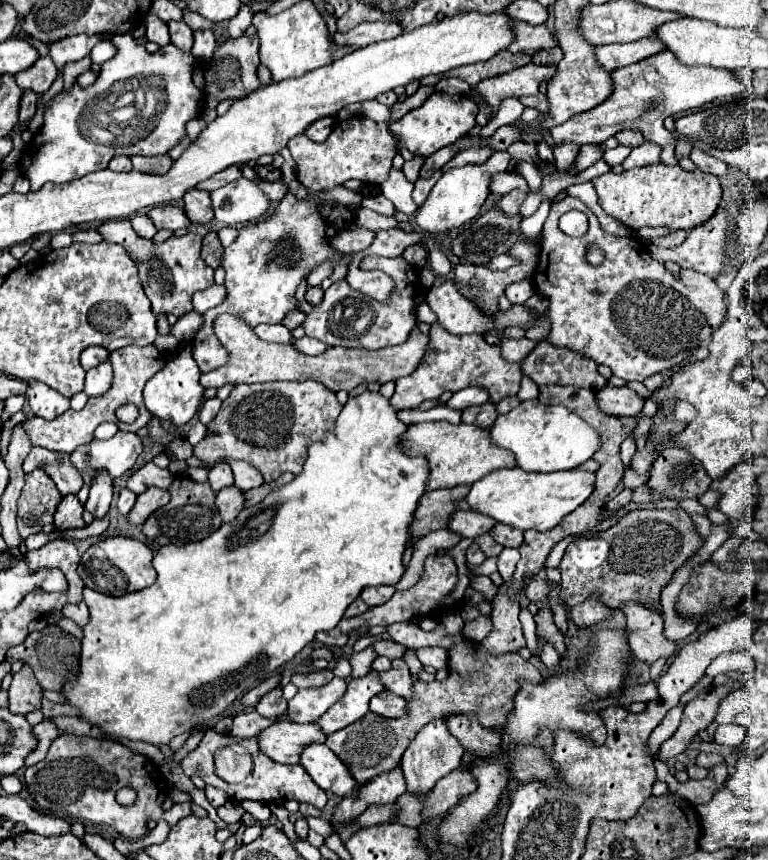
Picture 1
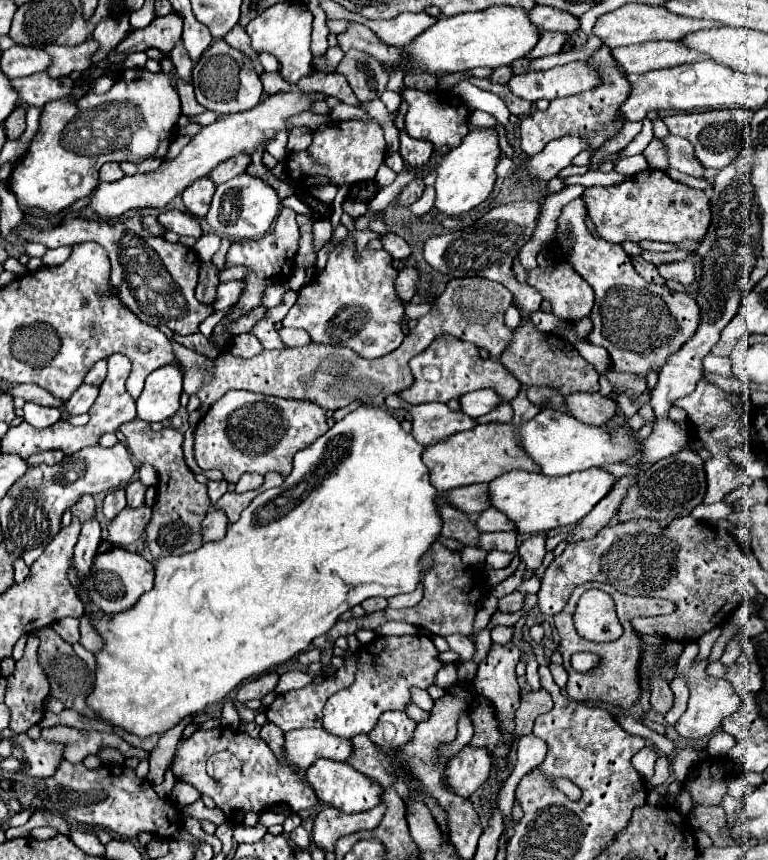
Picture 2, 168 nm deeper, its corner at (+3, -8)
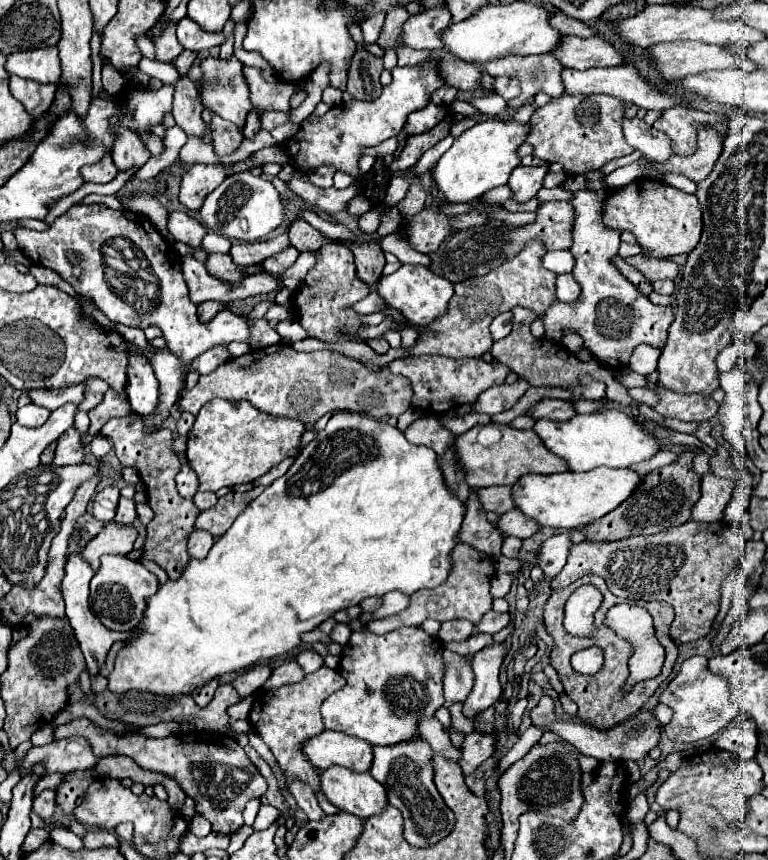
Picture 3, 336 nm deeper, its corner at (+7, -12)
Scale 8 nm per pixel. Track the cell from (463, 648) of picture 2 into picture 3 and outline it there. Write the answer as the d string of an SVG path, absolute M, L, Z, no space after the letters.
M451 620L451 622L443 622L441 630L439 630L439 640L443 644L447 642L463 642L473 634L473 626L467 620Z

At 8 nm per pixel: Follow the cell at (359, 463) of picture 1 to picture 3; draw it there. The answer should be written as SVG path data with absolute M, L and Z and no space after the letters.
M335 412L325 430L317 434L313 442L309 442L299 456L295 458L293 466L287 470L285 476L275 480L271 486L265 488L261 496L257 496L253 502L247 504L247 508L237 516L233 526L213 544L205 560L191 558L185 566L185 572L177 580L167 580L159 586L157 594L147 598L147 608L143 620L137 624L137 636L129 636L121 648L121 652L115 658L115 668L107 676L109 690L115 694L125 694L129 690L135 692L149 692L155 696L183 696L191 694L193 690L205 686L207 682L221 678L231 672L247 672L251 666L261 664L265 660L283 656L291 650L295 650L301 644L301 634L311 632L321 622L331 618L335 612L357 606L361 600L383 594L391 590L399 590L403 594L415 594L423 588L437 588L441 586L449 576L449 554L455 548L455 536L463 522L463 504L457 500L457 496L451 494L451 490L445 486L441 468L437 464L437 454L431 448L425 446L413 446L407 442L403 432L389 426L387 422L375 420L367 414L359 412Z

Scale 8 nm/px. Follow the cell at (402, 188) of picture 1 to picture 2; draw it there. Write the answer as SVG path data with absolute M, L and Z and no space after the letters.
M383 162L383 164L379 166L379 172L377 172L375 180L379 182L379 186L389 186L389 184L395 180L395 172Z

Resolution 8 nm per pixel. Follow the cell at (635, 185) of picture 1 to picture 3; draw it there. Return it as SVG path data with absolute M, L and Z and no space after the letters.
M639 178L629 186L609 192L601 206L601 218L603 224L611 230L631 232L639 244L655 258L689 254L697 246L703 226L697 196L685 194L653 178Z

